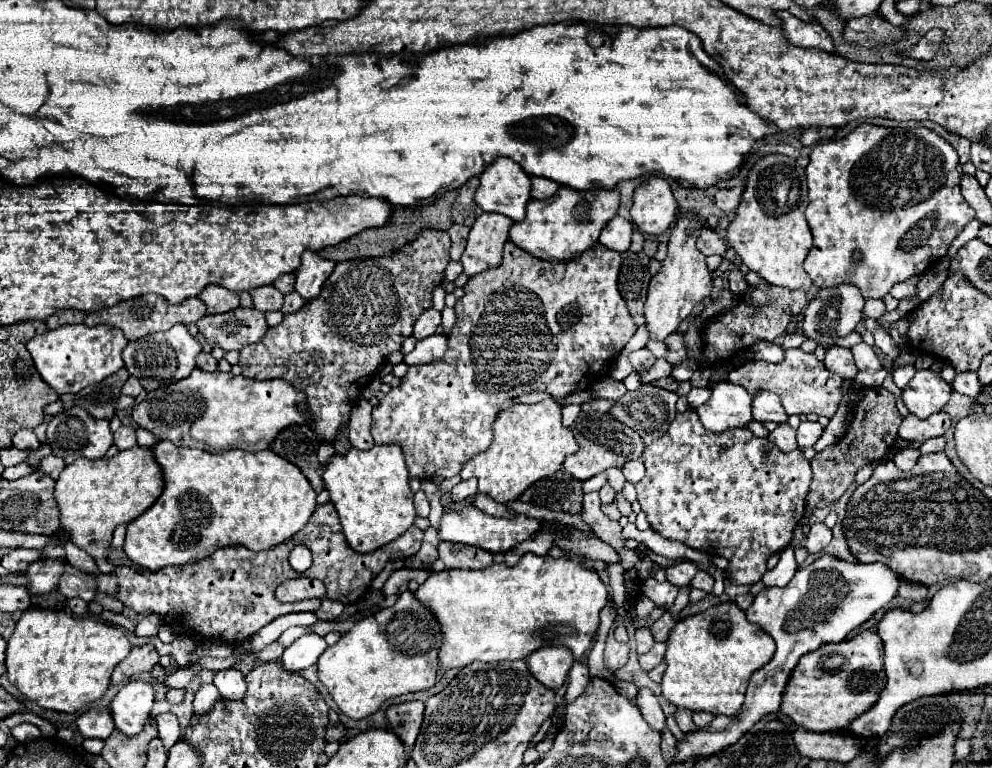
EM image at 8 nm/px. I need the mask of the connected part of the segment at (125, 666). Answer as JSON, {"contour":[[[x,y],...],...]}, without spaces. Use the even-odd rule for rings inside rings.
{"contour":[[[152,644],[132,648],[132,652],[116,666],[116,670],[112,674],[112,684],[126,682],[134,674],[140,674],[140,672],[150,672],[154,666],[158,666],[158,662],[160,662],[160,654],[156,652],[156,648]]]}

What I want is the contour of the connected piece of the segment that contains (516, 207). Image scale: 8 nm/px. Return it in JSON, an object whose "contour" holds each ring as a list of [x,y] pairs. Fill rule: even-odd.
{"contour":[[[500,158],[480,174],[474,200],[484,212],[498,212],[514,222],[524,220],[530,200],[530,178],[514,160]]]}

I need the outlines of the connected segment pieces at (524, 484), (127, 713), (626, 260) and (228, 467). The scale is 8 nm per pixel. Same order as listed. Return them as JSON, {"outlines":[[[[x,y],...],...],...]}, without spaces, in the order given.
{"outlines":[[[[542,400],[540,404],[514,404],[508,410],[502,410],[492,426],[492,444],[488,446],[486,452],[478,452],[472,460],[468,460],[460,472],[462,480],[474,476],[478,478],[478,492],[490,496],[496,502],[510,502],[516,500],[528,486],[532,486],[534,482],[552,476],[554,472],[558,472],[562,468],[562,462],[566,456],[574,454],[578,450],[578,444],[574,440],[574,434],[562,426],[562,416],[560,416],[560,406],[554,400]]],[[[140,680],[128,682],[110,702],[116,728],[126,736],[140,734],[150,716],[152,702],[154,702],[152,684]]],[[[628,250],[622,254],[618,290],[630,310],[630,316],[638,326],[644,324],[644,302],[646,302],[648,284],[650,284],[648,264],[650,264],[650,258],[644,252],[632,254]]],[[[162,440],[152,448],[152,452],[164,470],[166,486],[156,504],[128,524],[124,544],[126,556],[146,570],[158,572],[160,568],[172,564],[198,562],[226,546],[244,546],[256,552],[268,550],[284,540],[290,540],[306,526],[312,512],[316,510],[316,492],[308,478],[300,472],[300,468],[280,458],[278,454],[272,454],[270,450],[248,452],[234,448],[220,454],[210,454]]]]}

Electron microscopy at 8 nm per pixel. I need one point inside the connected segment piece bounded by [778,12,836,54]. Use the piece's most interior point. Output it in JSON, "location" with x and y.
{"location":[809,34]}

